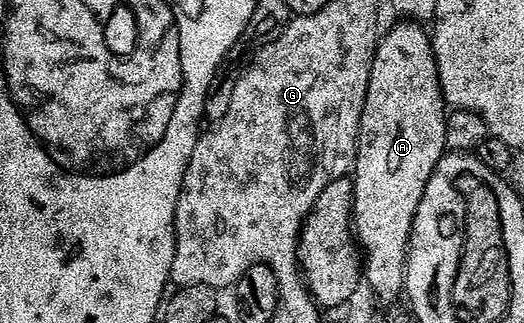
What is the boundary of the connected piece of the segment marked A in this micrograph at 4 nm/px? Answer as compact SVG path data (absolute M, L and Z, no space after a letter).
M399 21L403 23L395 23L391 28L384 30L380 34L378 43L375 44L375 56L373 57L373 65L369 73L369 85L365 93L365 105L361 109L361 121L359 122L359 142L355 148L355 161L353 164L353 205L351 206L351 218L353 220L353 230L356 240L361 248L362 254L365 256L365 283L371 286L371 291L375 295L380 295L383 299L400 298L401 292L404 290L403 285L403 269L407 265L407 242L411 240L411 226L413 225L413 217L417 213L417 205L421 201L421 197L425 193L425 185L429 181L429 177L433 173L433 169L437 165L437 161L443 154L447 142L445 141L445 104L443 102L443 94L441 93L441 85L437 77L437 61L435 54L431 48L431 35L423 32L418 22L415 21Z

